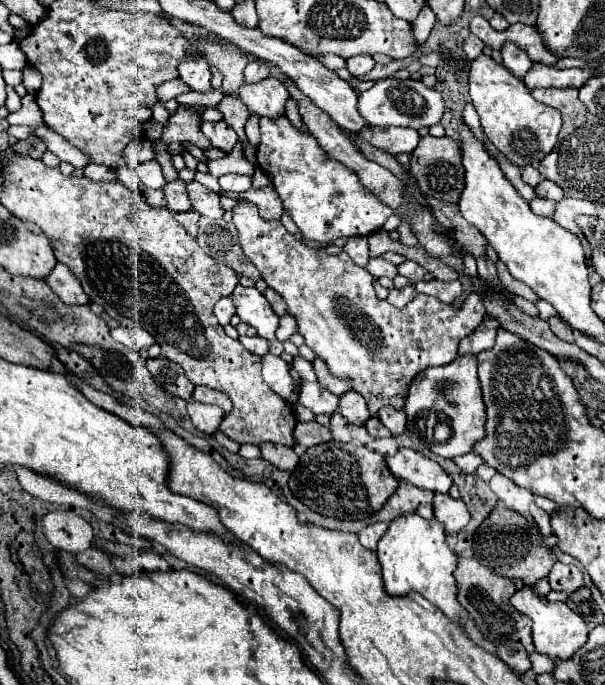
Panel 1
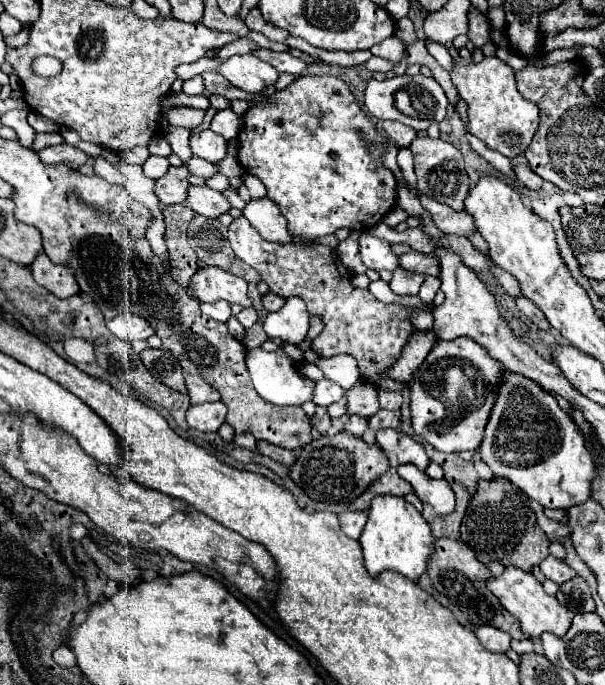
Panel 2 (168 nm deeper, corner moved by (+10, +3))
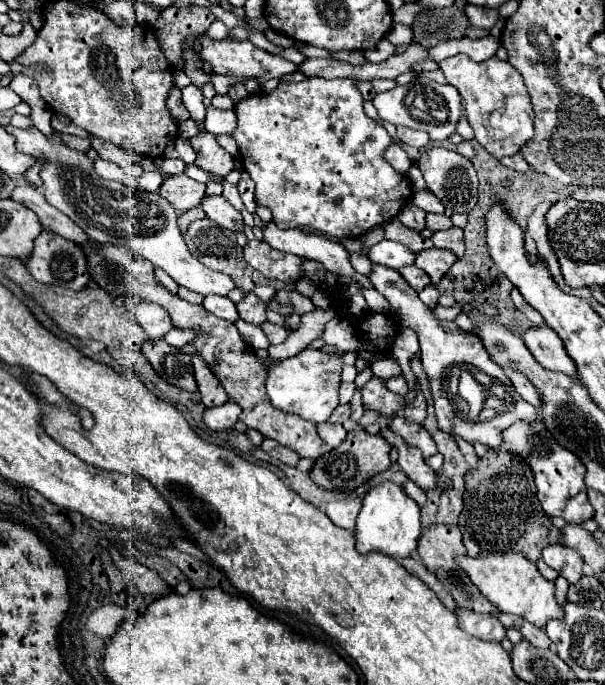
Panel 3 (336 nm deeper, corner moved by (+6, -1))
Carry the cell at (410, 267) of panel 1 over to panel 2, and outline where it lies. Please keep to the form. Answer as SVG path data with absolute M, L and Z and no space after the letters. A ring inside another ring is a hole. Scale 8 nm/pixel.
M410 251L400 257L400 267L408 269L412 273L422 273L422 275L440 275L440 263L432 255L424 255L418 251Z

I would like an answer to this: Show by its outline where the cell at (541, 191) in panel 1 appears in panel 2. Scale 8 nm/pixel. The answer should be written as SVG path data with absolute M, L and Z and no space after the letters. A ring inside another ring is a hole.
M516 165L516 167L512 167L512 171L516 173L516 177L518 177L524 185L528 183L528 185L530 185L530 189L540 189L540 187L542 187L542 183L544 183L544 181L542 181L534 171L530 171L530 167L528 167L528 165L520 165L520 167Z

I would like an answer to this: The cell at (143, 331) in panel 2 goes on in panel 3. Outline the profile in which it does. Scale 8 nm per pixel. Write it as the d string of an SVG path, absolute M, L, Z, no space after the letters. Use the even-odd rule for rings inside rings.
M138 303L130 309L134 321L146 331L148 339L150 341L156 341L160 337L164 337L170 329L172 329L172 323L170 323L170 317L168 313L156 305L156 303Z

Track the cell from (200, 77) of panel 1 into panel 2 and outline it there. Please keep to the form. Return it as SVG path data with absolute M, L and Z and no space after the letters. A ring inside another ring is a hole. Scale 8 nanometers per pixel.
M196 75L190 81L184 81L184 89L182 91L188 93L188 95L202 95L204 93L204 79L200 75Z

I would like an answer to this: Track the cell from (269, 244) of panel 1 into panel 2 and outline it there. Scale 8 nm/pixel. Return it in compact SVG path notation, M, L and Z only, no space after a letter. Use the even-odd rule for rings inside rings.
M238 217L232 221L232 225L228 227L228 241L236 253L236 257L240 261L244 261L246 265L250 265L252 269L256 269L262 277L262 281L270 287L272 293L280 295L280 297L302 297L308 313L310 315L320 315L326 323L324 331L312 341L312 349L316 349L324 359L340 355L340 353L348 353L352 357L356 357L360 371L364 377L376 381L378 389L402 389L402 383L396 383L392 379L386 377L388 367L400 357L402 347L408 343L408 339L416 333L416 329L410 323L410 313L414 309L408 309L404 305L388 305L388 303L380 303L368 289L356 289L350 283L350 273L348 269L340 263L336 251L332 247L324 247L324 245L272 245L270 241L264 241L260 237L260 233L256 233L256 229L252 229L252 225L248 225L248 221L244 221L244 217Z

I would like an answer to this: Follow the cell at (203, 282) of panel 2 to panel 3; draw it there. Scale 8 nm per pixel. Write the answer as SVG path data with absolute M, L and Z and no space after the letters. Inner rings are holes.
M8 125L6 131L16 137L16 147L22 153L38 157L44 151L44 155L50 159L50 163L40 173L44 183L44 197L64 215L72 217L72 221L76 221L76 225L80 225L80 229L84 229L84 233L88 233L94 241L126 245L132 253L152 261L154 267L164 269L178 285L204 297L228 295L232 289L236 289L236 283L228 275L208 269L194 255L190 255L176 225L174 207L158 193L146 193L116 181L100 179L92 171L92 161L84 153L60 145L56 133L50 143L38 129L18 129Z

